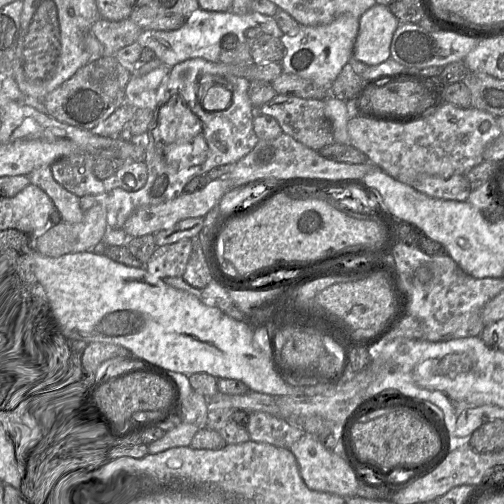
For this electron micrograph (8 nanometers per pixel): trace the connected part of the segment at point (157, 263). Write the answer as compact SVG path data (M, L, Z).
M191 239L158 246L143 266L151 275L160 279L182 277L193 249L194 241Z

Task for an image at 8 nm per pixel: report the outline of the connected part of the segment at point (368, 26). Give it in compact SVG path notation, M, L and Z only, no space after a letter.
M376 3L361 17L353 56L368 66L391 57L391 42L400 22L388 6Z

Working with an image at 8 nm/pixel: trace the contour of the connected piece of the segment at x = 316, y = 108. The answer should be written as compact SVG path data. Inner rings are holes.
M278 94L256 109L276 119L284 134L310 149L319 151L334 143L330 122L324 115L324 100Z

